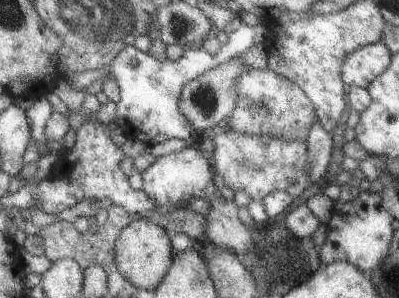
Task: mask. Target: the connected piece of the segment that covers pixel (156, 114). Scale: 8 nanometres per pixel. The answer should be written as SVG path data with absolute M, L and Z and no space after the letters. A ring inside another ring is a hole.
M257 23L253 26L243 24L227 35L227 41L220 45L217 53L209 54L201 49L200 45L193 45L172 61L167 59L157 61L134 45L125 46L107 65L119 92L119 99L115 102L114 123L126 137L131 136L133 140L137 139L147 144L158 144L173 138L189 139L193 127L178 107L179 92L184 83L201 75L205 70L210 70L229 58L244 53L252 45L262 43L267 32L268 29L264 24ZM129 59L135 59L137 65L135 67L130 65Z

